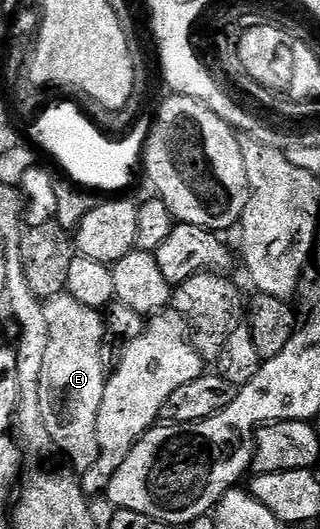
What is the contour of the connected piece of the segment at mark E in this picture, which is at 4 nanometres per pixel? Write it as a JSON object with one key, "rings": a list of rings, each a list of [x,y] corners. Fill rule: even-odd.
{"rings":[[[63,292],[45,303],[48,314],[48,348],[44,352],[44,364],[40,364],[40,412],[44,416],[44,428],[58,446],[58,452],[75,471],[90,470],[100,456],[98,439],[98,409],[104,400],[104,388],[108,366],[102,363],[102,341],[107,341],[106,323],[97,309],[74,299]]]}

